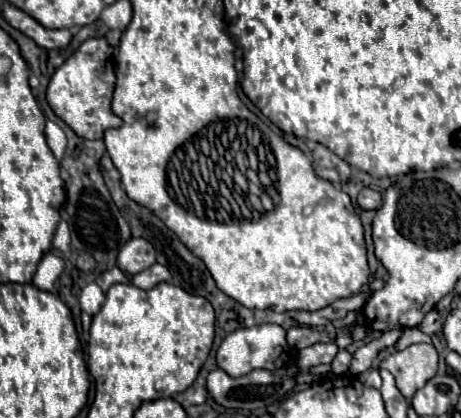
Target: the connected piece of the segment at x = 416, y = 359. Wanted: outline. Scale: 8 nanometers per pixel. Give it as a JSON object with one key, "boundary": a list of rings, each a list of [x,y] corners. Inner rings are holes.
{"boundary":[[[411,344],[409,348],[387,356],[381,362],[381,368],[387,368],[395,376],[401,394],[411,400],[415,390],[437,374],[437,358],[433,344]]]}

